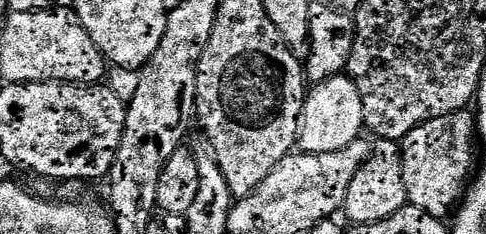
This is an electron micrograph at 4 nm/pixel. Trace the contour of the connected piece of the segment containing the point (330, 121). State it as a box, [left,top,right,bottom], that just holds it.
[297,77,364,154]

